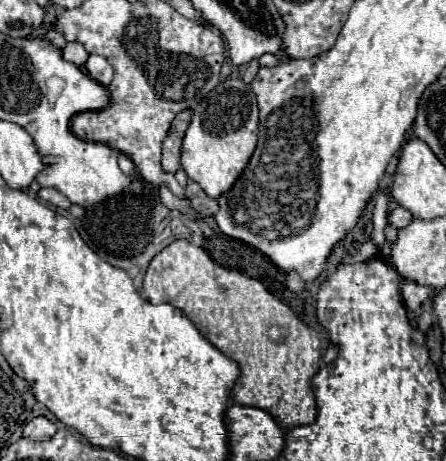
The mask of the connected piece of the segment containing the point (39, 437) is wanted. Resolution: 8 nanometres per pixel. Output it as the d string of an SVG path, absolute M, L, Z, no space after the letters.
M47 417L31 419L23 429L23 437L31 441L45 441L51 439L55 433L57 433L57 425L51 423Z

